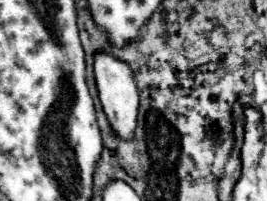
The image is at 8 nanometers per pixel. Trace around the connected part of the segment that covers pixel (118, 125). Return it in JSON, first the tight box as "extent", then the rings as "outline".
{"extent":[94,53,138,139],"outline":[[[98,53],[94,61],[94,73],[96,73],[96,85],[98,85],[98,97],[102,103],[102,109],[106,113],[106,119],[112,127],[112,131],[120,139],[132,139],[136,129],[136,115],[138,115],[138,89],[134,83],[134,73],[130,71],[128,63],[118,61],[106,53]]]}

